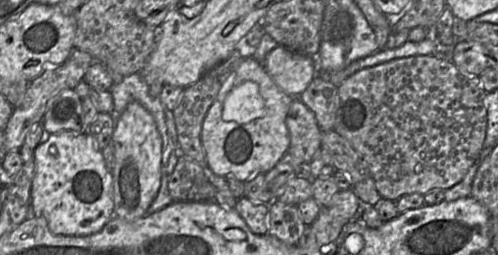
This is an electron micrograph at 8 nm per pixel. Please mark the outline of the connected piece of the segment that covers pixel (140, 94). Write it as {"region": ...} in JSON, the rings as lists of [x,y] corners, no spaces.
{"region":[[[134,73],[123,77],[120,82],[114,83],[110,88],[113,98],[113,115],[119,116],[131,102],[139,102],[153,116],[157,129],[162,136],[163,151],[161,170],[168,166],[168,161],[173,150],[166,124],[166,116],[163,104],[159,97],[153,97],[149,93],[149,83],[142,73]]]}

